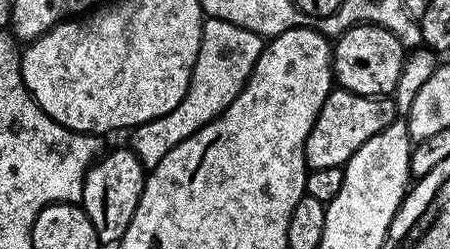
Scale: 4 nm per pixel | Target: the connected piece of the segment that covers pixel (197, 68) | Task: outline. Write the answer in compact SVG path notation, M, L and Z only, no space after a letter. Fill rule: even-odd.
M208 17L203 22L198 59L192 68L190 87L182 103L178 103L174 111L158 119L150 119L131 130L130 148L138 155L145 170L151 171L155 165L162 163L162 159L166 159L166 155L174 151L178 143L182 143L182 139L194 135L202 126L214 120L219 113L224 113L226 107L234 103L234 99L238 99L242 87L254 71L254 63L258 63L262 55L265 44L265 38L246 27L238 27L217 17Z

